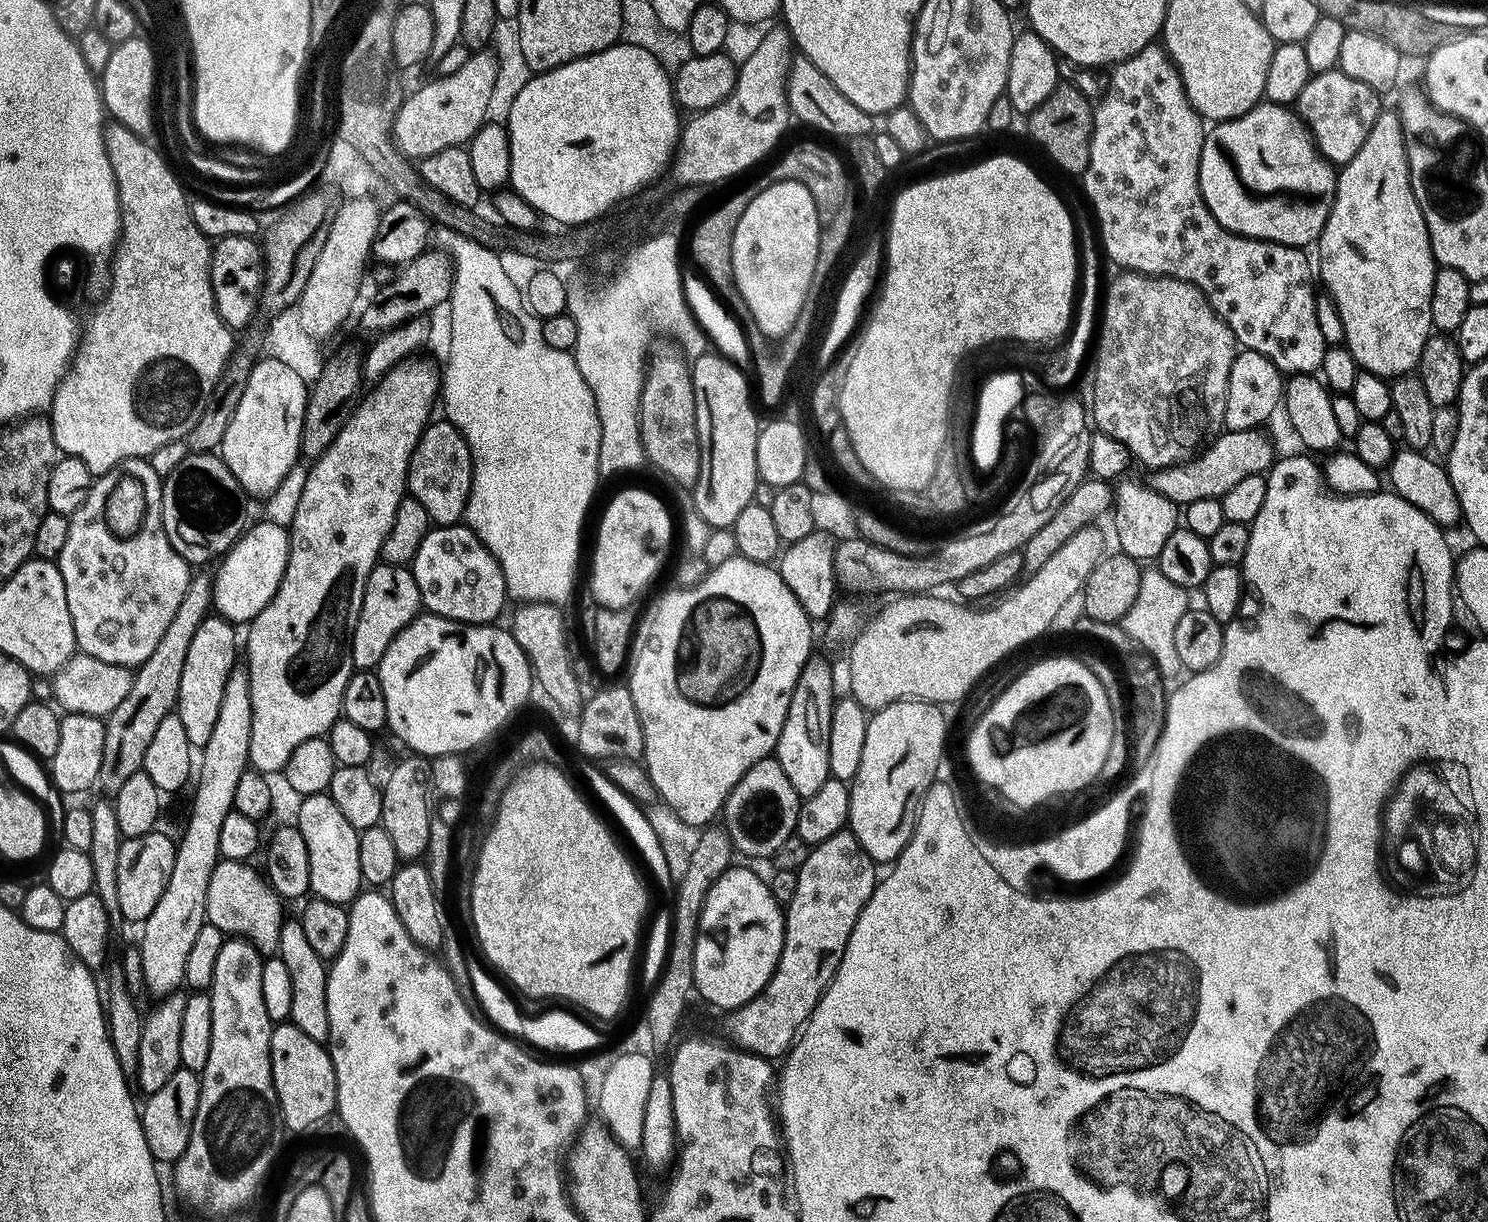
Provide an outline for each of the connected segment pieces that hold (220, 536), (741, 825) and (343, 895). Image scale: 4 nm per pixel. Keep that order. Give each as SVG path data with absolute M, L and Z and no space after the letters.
M190 454L174 470L170 470L168 476L163 477L160 489L162 490L162 502L160 513L166 534L170 538L170 546L178 550L178 554L190 566L196 564L208 564L219 561L245 531L244 508L240 505L242 489L239 482L232 477L223 460L216 454Z
M765 758L750 766L750 770L746 770L746 774L742 774L742 778L730 790L722 809L722 828L728 833L732 847L739 855L741 852L744 856L772 858L782 850L782 846L786 846L788 840L793 839L797 831L801 803L802 797L794 790L790 778L786 778L786 770L782 770L782 766L774 758Z
M315 792L299 801L300 809L296 812L295 827L300 829L302 838L306 838L306 850L310 854L310 889L319 899L329 900L335 904L351 905L362 891L360 867L358 866L358 842L360 832L350 822L346 822L346 814L338 810L338 802L328 792Z

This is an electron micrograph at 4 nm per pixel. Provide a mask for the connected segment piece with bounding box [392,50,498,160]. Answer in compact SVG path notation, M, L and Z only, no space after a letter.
M491 51L471 53L464 66L456 72L440 77L413 95L405 97L396 114L392 131L393 141L399 152L412 160L432 156L442 149L459 147L469 143L474 133L485 123L486 108L495 87L498 66Z

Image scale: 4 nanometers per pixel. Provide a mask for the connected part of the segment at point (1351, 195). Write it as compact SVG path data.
M1386 108L1380 112L1378 118L1375 120L1374 126L1371 128L1370 134L1367 136L1366 142L1363 143L1355 155L1341 168L1343 169L1338 176L1336 184L1334 182L1335 193L1331 208L1324 223L1324 228L1316 242L1316 248L1318 248L1318 254L1320 256L1320 276L1331 294L1329 297L1332 303L1339 312L1345 330L1344 344L1350 350L1351 356L1355 358L1356 364L1363 371L1374 373L1376 376L1381 376L1387 380L1397 376L1409 375L1419 365L1424 354L1422 352L1428 336L1433 331L1432 296L1434 278L1436 277L1438 265L1432 253L1428 228L1424 222L1424 215L1411 189L1403 126L1401 125L1397 111Z

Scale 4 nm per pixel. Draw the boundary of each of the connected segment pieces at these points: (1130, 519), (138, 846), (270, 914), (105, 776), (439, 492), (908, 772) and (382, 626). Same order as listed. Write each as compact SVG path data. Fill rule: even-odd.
M1124 478L1114 488L1114 513L1116 512L1116 538L1120 542L1119 551L1137 562L1152 562L1166 546L1166 538L1174 534L1178 527L1178 505L1149 488L1147 483Z
M153 830L136 839L125 839L121 843L117 864L117 890L118 903L121 906L121 914L125 921L137 920L137 922L143 922L148 919L149 914L158 902L158 898L166 890L166 882L174 870L176 845L175 839L171 840L166 833L160 832L160 830Z
M238 860L217 861L207 886L207 910L205 919L226 936L240 937L266 949L280 939L284 925L283 901L271 885L252 868Z
M193 575L182 598L182 606L178 606L178 614L174 614L170 626L166 626L166 634L162 634L162 642L158 642L154 654L150 654L150 658L146 658L146 662L135 669L130 694L126 694L126 698L122 698L122 702L118 702L116 709L106 717L104 755L111 759L101 766L98 784L109 794L115 794L132 774L143 769L146 746L150 746L154 730L158 730L162 718L173 715L182 666L186 662L186 650L190 650L190 638L194 638L198 626L209 615L213 604L213 577ZM112 756L116 757L112 760Z
M446 418L433 419L420 435L418 446L410 458L406 488L415 500L426 506L426 514L433 525L455 524L465 515L472 489L472 452L468 449L464 435Z
M896 700L885 708L873 711L868 721L866 742L862 746L862 762L850 782L849 818L847 827L873 862L895 861L908 845L924 791L937 779L936 771L945 759L940 748L945 731L942 712L927 700Z
M387 562L377 563L370 574L366 594L362 598L362 610L358 614L356 629L352 635L352 663L357 669L372 670L379 665L390 642L421 611L422 601L416 579L407 567Z

